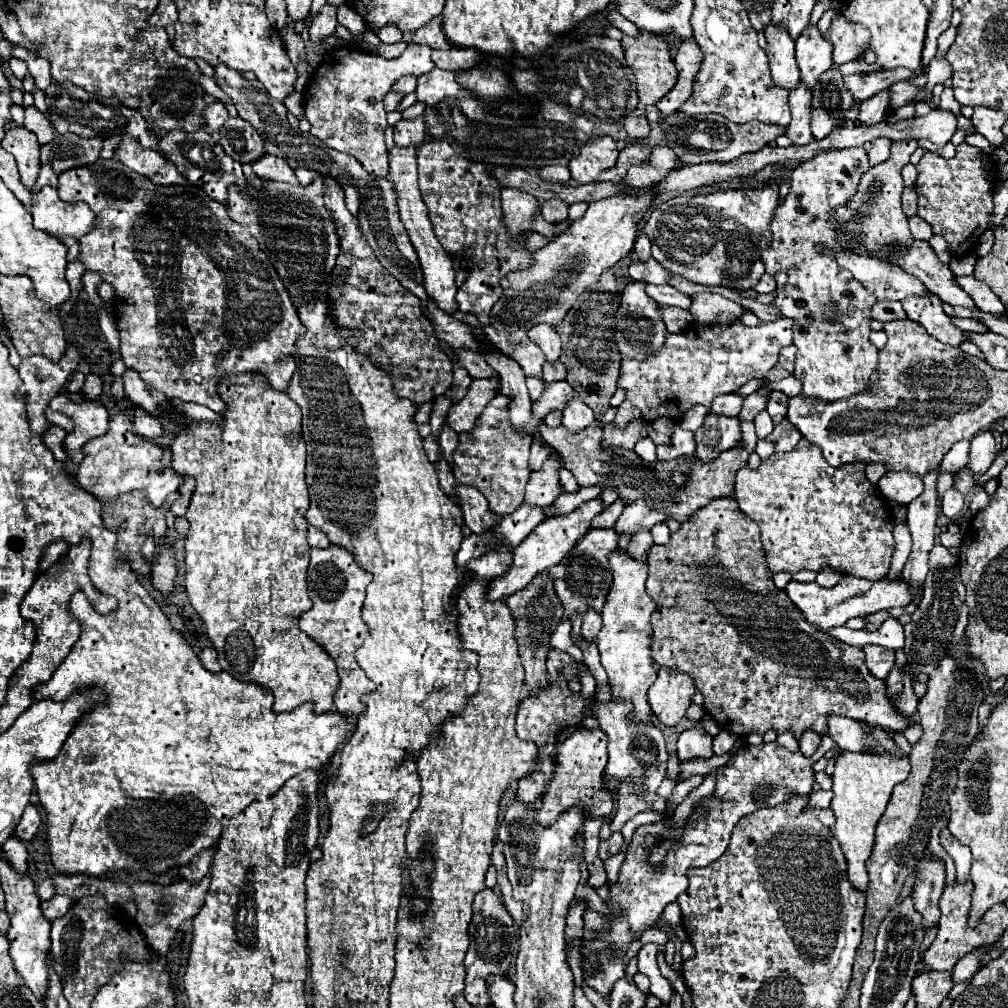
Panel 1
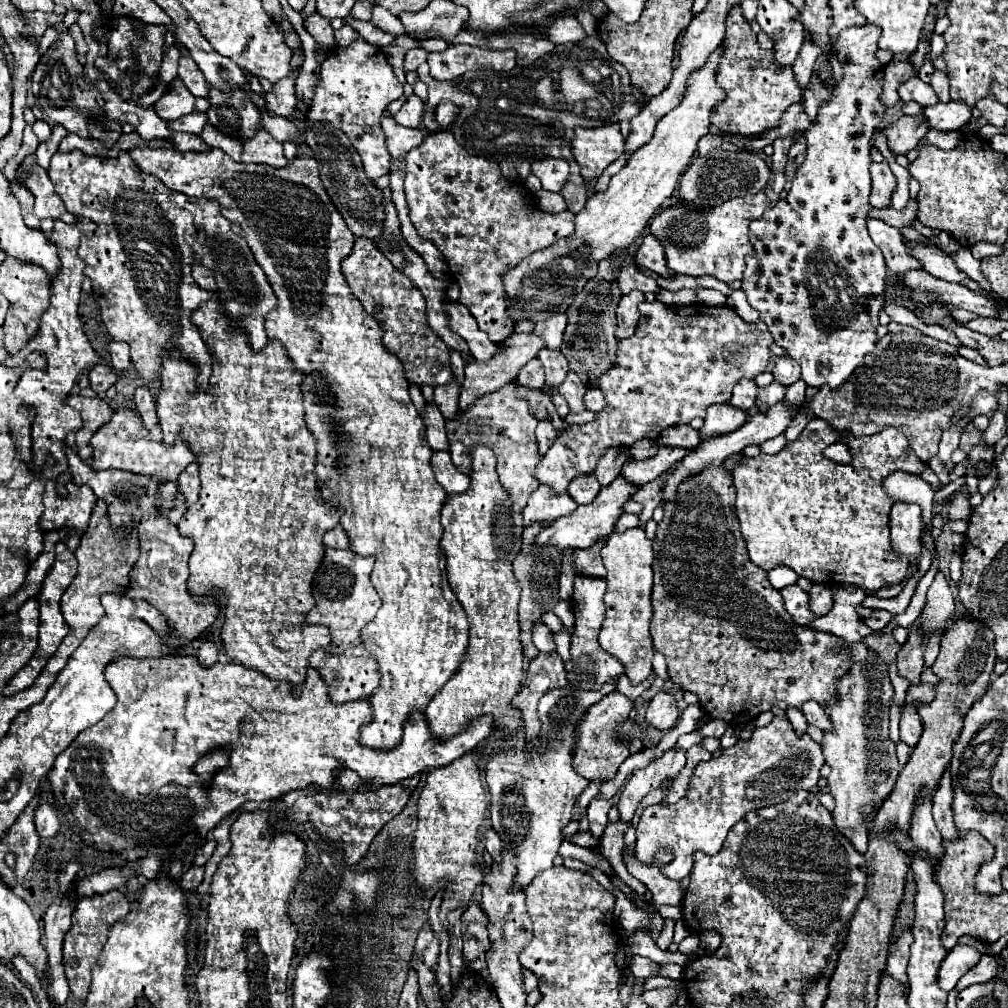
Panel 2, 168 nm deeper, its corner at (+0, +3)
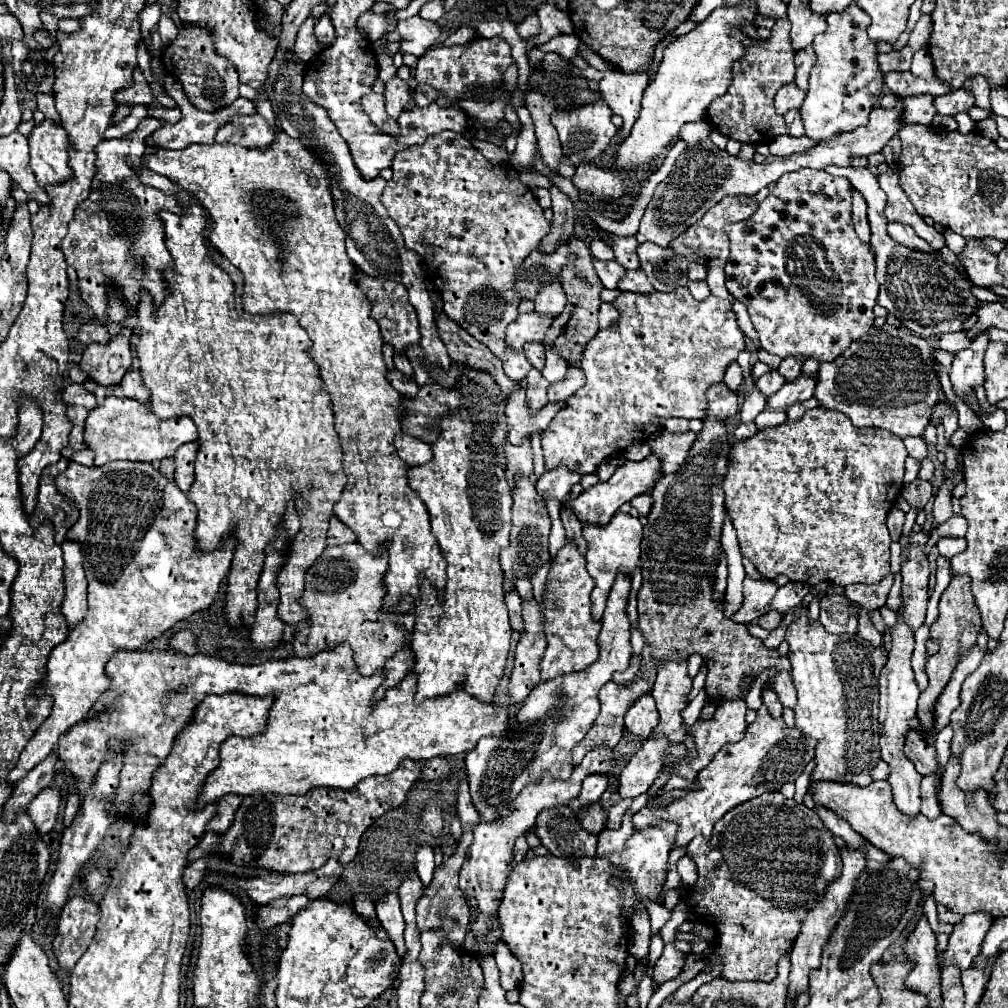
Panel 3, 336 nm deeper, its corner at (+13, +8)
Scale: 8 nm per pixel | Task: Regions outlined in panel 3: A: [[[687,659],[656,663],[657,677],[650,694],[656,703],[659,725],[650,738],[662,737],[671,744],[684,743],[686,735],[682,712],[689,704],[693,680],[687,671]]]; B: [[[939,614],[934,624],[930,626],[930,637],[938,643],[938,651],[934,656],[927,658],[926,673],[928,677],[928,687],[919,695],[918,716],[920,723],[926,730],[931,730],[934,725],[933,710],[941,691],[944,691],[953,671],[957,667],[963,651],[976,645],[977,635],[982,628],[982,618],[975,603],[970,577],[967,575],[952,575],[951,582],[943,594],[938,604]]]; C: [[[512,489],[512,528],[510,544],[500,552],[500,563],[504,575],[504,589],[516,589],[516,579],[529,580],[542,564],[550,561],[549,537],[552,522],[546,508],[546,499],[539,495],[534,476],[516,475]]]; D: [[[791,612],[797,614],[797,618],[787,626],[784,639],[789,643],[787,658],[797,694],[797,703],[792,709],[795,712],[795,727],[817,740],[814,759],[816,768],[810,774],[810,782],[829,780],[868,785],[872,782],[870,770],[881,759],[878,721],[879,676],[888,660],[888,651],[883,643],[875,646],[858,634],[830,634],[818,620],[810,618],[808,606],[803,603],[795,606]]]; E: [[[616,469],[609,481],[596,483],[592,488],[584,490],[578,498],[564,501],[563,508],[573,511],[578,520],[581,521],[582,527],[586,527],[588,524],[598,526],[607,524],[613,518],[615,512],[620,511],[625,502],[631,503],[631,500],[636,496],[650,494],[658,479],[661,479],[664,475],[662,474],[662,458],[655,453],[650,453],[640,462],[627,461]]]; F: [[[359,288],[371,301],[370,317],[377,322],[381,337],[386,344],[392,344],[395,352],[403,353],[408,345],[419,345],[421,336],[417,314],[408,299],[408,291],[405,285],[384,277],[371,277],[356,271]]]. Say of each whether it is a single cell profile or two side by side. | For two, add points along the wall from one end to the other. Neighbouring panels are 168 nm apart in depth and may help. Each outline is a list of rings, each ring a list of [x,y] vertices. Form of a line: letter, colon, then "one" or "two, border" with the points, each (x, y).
A: one
B: one
C: one
D: one
E: one
F: one

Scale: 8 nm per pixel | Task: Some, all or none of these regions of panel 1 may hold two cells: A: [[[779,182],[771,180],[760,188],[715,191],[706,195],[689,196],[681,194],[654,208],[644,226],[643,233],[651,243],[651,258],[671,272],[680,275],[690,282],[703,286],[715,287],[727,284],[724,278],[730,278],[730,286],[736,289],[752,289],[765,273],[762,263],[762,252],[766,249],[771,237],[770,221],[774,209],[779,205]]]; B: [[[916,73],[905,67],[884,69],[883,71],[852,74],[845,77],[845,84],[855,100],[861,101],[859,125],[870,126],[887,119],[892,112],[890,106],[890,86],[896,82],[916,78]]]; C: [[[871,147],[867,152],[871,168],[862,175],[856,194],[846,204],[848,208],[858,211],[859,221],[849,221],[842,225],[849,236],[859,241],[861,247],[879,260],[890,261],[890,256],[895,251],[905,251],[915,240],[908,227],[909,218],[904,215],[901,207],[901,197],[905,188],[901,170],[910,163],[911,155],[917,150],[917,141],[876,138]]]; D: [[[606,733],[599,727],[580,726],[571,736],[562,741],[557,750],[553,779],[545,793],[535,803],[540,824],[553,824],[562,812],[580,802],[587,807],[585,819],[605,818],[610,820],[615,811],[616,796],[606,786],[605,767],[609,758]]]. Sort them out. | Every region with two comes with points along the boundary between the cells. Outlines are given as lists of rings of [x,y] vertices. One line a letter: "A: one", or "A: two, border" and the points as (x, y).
A: one
B: two, border (888, 89), (882, 88), (861, 101)
C: two, border (893, 141), (890, 144), (888, 157), (871, 167)
D: one

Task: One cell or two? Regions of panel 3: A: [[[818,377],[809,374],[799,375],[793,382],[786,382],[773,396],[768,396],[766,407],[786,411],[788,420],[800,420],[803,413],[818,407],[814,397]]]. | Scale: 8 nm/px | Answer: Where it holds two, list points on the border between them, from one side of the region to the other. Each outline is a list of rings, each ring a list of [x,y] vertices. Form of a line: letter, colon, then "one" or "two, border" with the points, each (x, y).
A: two, border (813, 397), (811, 396), (804, 401), (793, 403), (785, 410)

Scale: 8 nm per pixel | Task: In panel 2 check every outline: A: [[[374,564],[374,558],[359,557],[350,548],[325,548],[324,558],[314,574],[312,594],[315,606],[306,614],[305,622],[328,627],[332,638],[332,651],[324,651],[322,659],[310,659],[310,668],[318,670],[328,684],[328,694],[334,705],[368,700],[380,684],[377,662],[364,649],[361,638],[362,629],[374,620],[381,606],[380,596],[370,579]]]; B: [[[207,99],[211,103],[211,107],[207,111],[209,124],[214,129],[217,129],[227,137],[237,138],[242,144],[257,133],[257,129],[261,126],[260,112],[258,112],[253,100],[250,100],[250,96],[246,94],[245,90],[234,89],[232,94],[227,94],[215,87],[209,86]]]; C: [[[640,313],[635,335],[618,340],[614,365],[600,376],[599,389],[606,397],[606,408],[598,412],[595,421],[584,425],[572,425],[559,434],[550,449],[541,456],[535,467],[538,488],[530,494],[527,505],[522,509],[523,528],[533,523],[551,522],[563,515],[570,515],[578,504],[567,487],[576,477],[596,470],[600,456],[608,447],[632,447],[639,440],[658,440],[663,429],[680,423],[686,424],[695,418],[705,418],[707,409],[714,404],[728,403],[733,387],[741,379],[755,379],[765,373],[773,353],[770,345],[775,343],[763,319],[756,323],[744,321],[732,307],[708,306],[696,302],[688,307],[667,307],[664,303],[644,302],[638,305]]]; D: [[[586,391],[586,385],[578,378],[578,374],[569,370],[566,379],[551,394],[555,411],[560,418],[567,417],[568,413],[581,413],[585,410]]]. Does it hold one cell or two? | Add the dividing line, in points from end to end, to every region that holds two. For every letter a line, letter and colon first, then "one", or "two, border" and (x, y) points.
A: one
B: one
C: two, border (539, 484), (547, 484), (555, 491), (566, 492)
D: two, border (555, 392), (563, 397), (571, 412)

